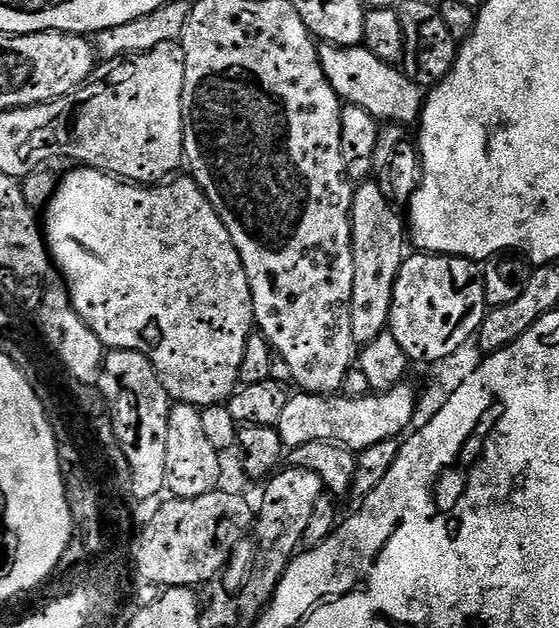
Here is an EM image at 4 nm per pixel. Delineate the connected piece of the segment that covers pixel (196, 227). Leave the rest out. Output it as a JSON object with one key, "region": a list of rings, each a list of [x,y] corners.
{"region":[[[78,166],[75,172],[55,189],[54,195],[45,205],[46,224],[44,220],[44,239],[46,247],[56,268],[62,271],[67,280],[68,291],[74,309],[80,318],[93,330],[96,338],[100,338],[103,349],[120,352],[139,352],[154,364],[156,374],[163,383],[164,390],[175,403],[190,404],[197,408],[223,405],[229,401],[240,384],[242,363],[248,338],[255,331],[254,299],[250,293],[248,274],[244,270],[244,262],[232,242],[232,234],[224,226],[218,212],[210,204],[199,186],[192,178],[158,182],[153,186],[143,186],[127,182],[119,177],[111,176],[93,166]]]}

